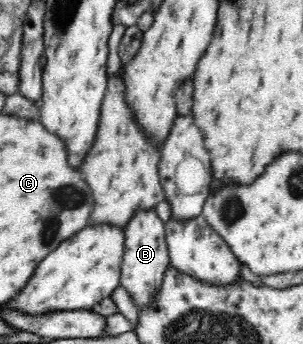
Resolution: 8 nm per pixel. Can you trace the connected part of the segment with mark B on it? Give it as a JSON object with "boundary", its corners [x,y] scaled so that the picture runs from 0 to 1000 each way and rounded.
{"boundary":[[[512,608],[455,610],[409,663],[416,698],[393,826],[426,849],[452,895],[495,895],[495,884],[515,866],[515,849],[541,820],[541,791],[564,767],[541,651],[545,645],[512,619]]]}

